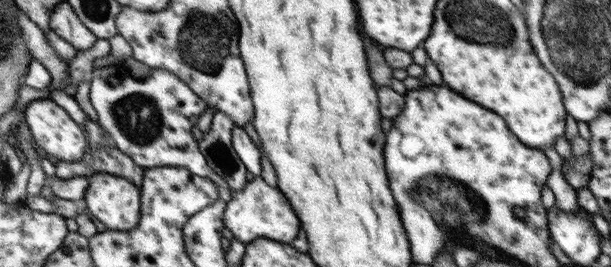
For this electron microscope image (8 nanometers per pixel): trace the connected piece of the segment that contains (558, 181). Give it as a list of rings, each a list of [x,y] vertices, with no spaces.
[[[550,146],[541,149],[551,163],[552,172],[548,176],[547,185],[552,189],[555,195],[555,205],[561,210],[571,212],[574,211],[578,205],[577,191],[566,181],[562,175],[563,160],[561,155]]]

